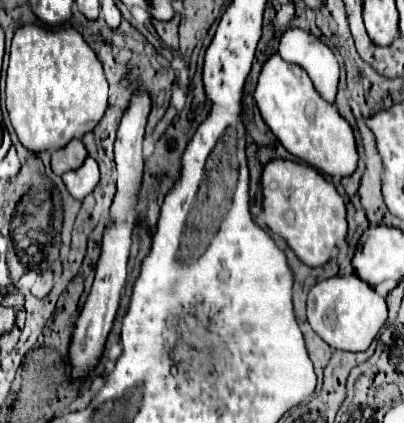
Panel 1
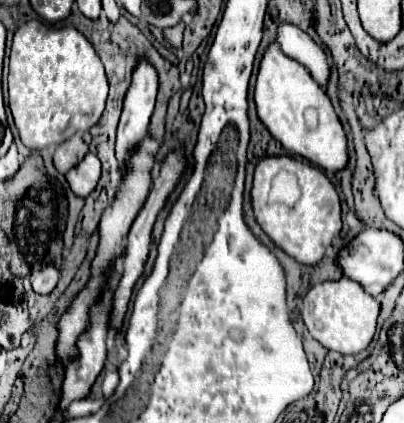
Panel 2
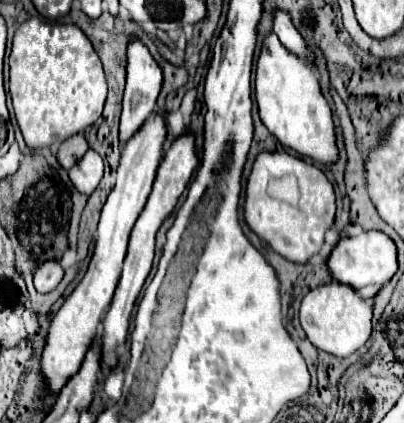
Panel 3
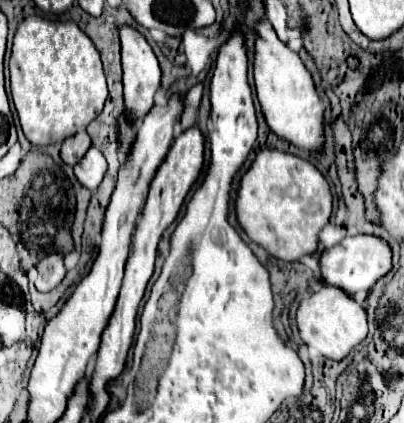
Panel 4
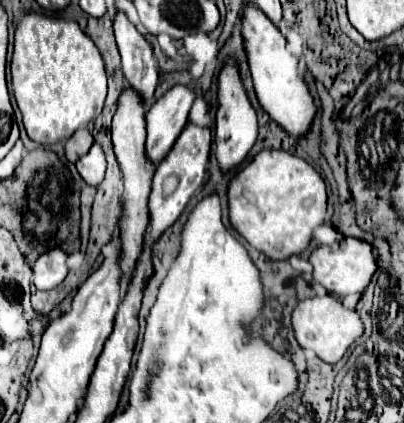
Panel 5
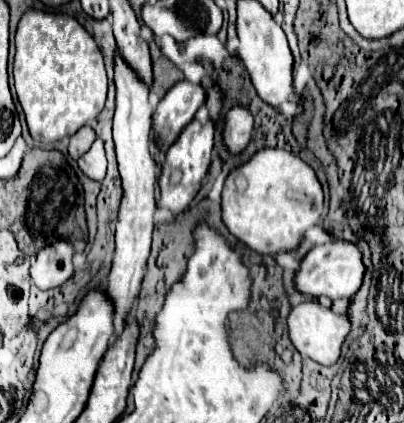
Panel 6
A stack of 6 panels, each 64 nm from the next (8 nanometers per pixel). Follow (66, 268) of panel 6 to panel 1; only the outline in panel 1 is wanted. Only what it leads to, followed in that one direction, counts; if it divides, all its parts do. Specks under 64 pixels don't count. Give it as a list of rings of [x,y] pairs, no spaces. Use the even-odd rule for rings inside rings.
[[[44,272],[38,276],[38,280],[34,282],[34,285],[31,288],[31,292],[38,298],[45,297],[53,287],[53,273]]]

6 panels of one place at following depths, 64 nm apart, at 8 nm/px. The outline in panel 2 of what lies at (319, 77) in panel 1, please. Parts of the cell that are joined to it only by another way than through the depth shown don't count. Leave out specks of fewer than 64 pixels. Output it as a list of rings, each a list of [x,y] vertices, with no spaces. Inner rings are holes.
[[[282,24],[278,28],[278,44],[288,58],[306,66],[310,76],[320,86],[324,86],[324,88],[328,86],[332,62],[330,62],[326,50],[320,44],[316,44],[304,30],[300,30],[292,24]]]

